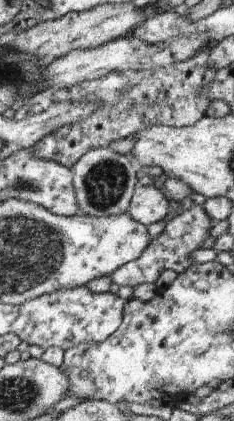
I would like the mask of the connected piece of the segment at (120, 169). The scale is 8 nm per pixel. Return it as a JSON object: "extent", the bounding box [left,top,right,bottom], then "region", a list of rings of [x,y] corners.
{"extent":[71,147,138,217],"region":[[[110,147],[92,148],[71,167],[75,197],[82,214],[93,217],[121,215],[129,209],[136,185],[138,170],[132,167],[130,155],[121,155]]]}

